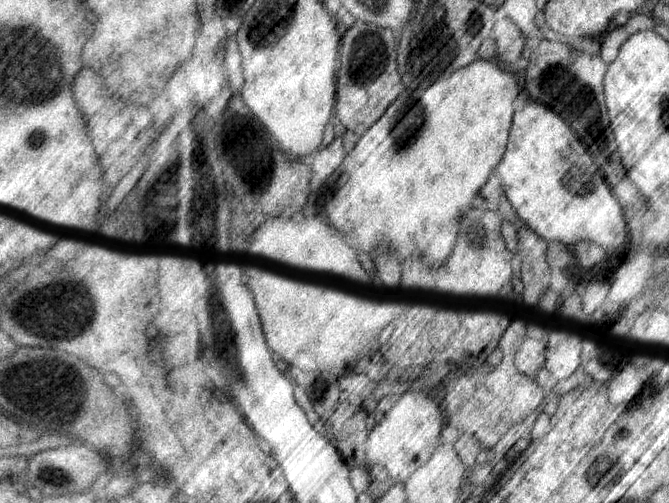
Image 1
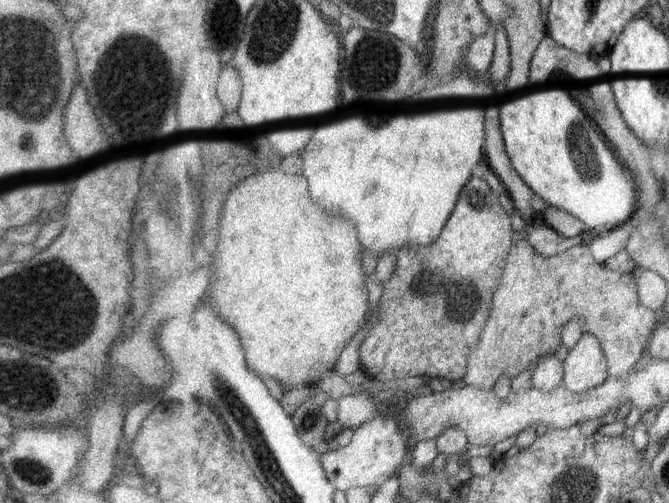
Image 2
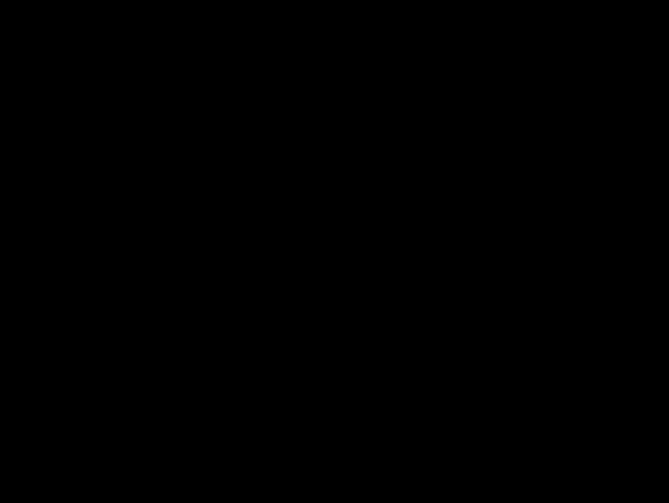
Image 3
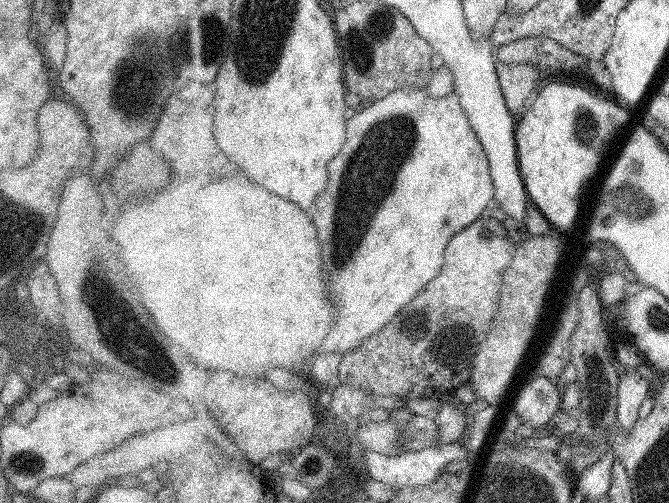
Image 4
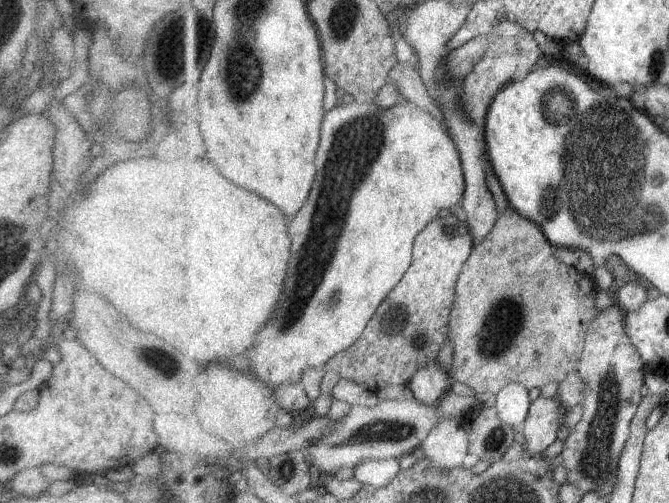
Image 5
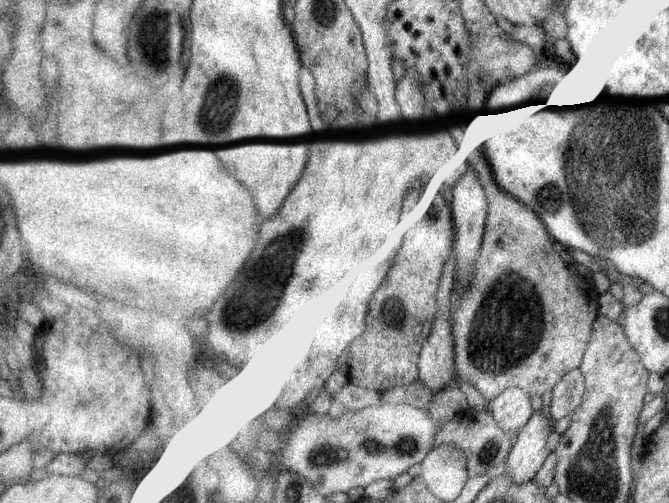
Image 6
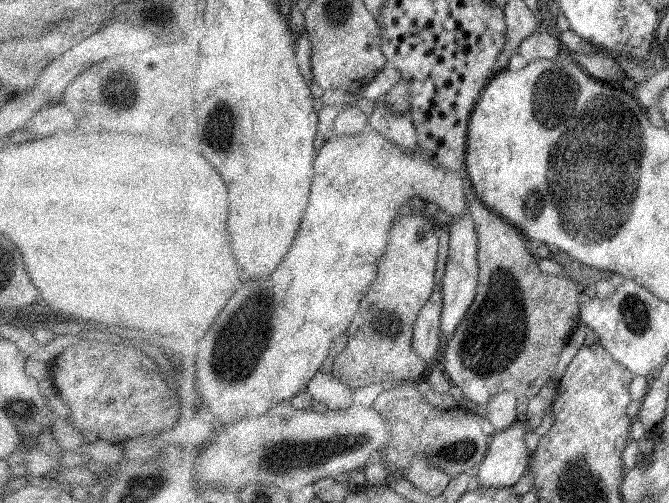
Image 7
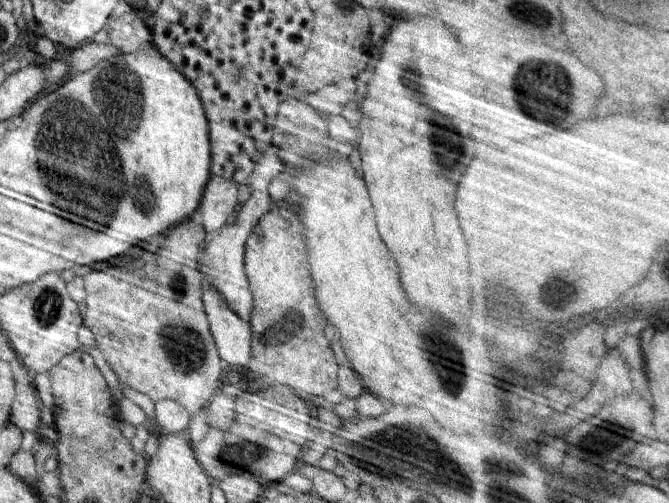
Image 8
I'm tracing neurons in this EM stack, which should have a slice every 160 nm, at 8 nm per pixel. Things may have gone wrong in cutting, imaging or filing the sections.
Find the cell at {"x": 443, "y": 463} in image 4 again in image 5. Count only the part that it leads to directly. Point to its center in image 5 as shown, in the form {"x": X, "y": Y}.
{"x": 377, "y": 472}

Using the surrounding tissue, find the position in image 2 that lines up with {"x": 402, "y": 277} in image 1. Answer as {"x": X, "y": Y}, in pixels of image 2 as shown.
{"x": 405, "y": 230}

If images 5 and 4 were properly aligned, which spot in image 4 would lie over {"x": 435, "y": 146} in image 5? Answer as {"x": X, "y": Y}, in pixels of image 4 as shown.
{"x": 456, "y": 154}

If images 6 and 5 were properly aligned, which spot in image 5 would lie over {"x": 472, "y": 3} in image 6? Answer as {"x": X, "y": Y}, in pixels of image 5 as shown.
{"x": 490, "y": 4}

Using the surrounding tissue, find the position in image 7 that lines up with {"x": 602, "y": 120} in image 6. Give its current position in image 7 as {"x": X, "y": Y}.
{"x": 591, "y": 124}

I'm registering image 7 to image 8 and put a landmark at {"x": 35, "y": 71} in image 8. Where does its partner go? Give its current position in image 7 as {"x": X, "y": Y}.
{"x": 633, "y": 71}

